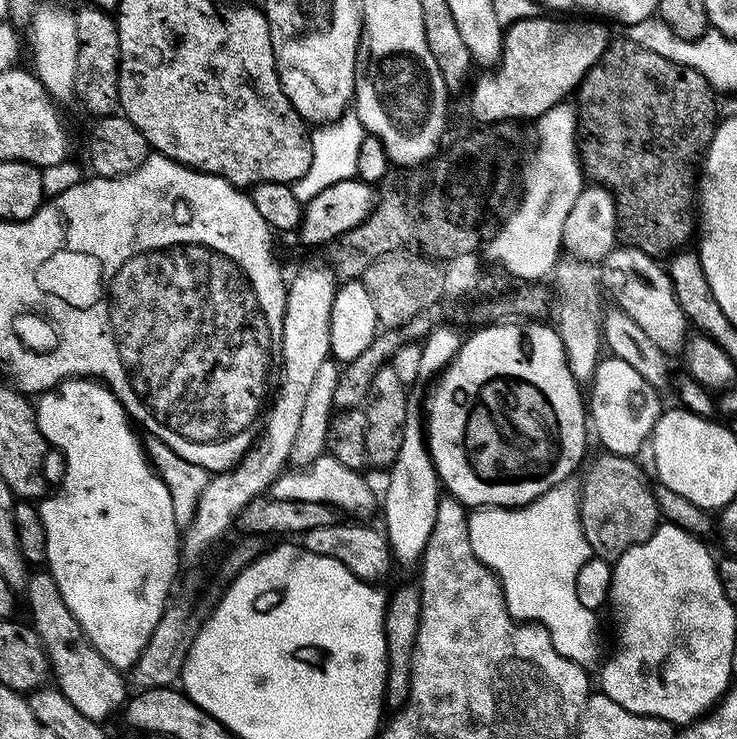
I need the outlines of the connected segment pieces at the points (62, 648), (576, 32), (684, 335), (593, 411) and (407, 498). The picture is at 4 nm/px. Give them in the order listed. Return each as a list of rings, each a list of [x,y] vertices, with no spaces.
[[[33,571],[28,578],[27,596],[28,612],[32,615],[30,623],[48,652],[55,687],[59,688],[63,696],[70,698],[70,703],[82,714],[86,714],[86,718],[105,722],[115,712],[117,715],[130,699],[129,681],[121,669],[106,662],[106,658],[98,654],[86,630],[82,630],[78,618],[74,618],[70,606],[66,606],[66,598],[62,598],[62,590],[58,590],[58,582],[54,582],[51,572]]]
[[[540,14],[536,17],[530,17],[516,21],[512,25],[509,25],[505,29],[504,42],[503,42],[503,54],[500,57],[500,63],[498,67],[483,71],[486,72],[479,76],[479,74],[473,79],[470,89],[472,92],[470,94],[470,110],[473,116],[480,120],[479,123],[482,124],[499,124],[498,122],[502,120],[514,120],[516,118],[530,118],[530,120],[539,119],[542,113],[546,110],[554,107],[554,105],[561,103],[569,94],[572,93],[579,87],[579,84],[583,80],[585,74],[596,64],[598,58],[602,56],[608,45],[612,41],[611,34],[608,34],[607,28],[604,26],[605,23],[598,21],[594,18],[578,18],[582,20],[556,20],[554,18],[546,18],[544,14]]]
[[[617,246],[603,260],[598,275],[603,291],[612,295],[611,303],[630,314],[658,350],[673,354],[685,347],[690,336],[688,317],[676,300],[665,265],[657,257],[648,256],[637,248]]]
[[[615,358],[601,359],[596,366],[596,372],[590,381],[590,389],[592,388],[592,396],[590,392],[590,424],[594,429],[594,436],[604,443],[603,451],[613,456],[631,456],[637,455],[636,451],[640,447],[649,443],[654,426],[658,422],[662,405],[660,405],[661,393],[650,386],[650,382],[646,382],[646,378],[642,378],[642,374],[638,374],[638,370],[634,370],[634,366],[630,366],[626,362]]]
[[[416,406],[409,407],[406,414],[405,438],[402,439],[401,452],[397,454],[392,466],[387,469],[388,489],[382,492],[382,508],[384,504],[384,520],[388,523],[386,535],[395,559],[419,561],[424,554],[424,547],[428,544],[430,534],[434,530],[434,518],[438,514],[438,506],[442,499],[442,485],[436,468],[432,465],[432,456],[428,453],[426,439],[426,424],[422,419],[422,412]]]

